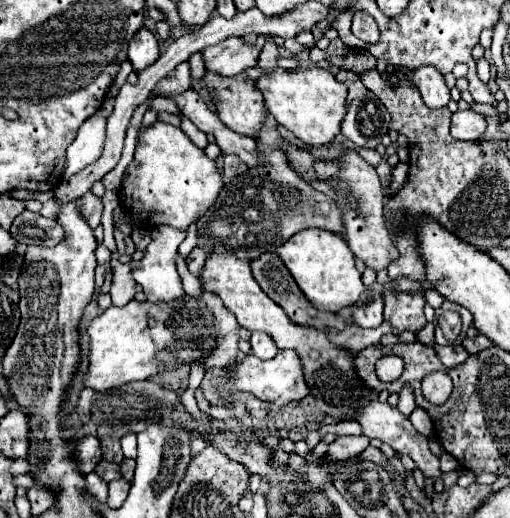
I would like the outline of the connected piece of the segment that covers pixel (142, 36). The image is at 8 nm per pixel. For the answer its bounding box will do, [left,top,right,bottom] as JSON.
[129,28,159,72]

